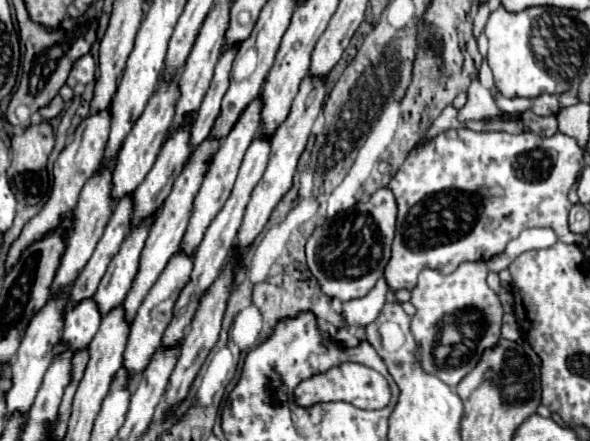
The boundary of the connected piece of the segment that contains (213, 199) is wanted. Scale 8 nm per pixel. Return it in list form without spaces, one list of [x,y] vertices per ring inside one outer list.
[[[256,98],[246,110],[244,114],[240,116],[240,120],[236,122],[236,126],[232,128],[232,132],[222,140],[220,144],[220,150],[216,152],[216,158],[212,158],[212,166],[196,194],[196,200],[194,200],[194,208],[192,208],[192,216],[190,216],[190,222],[188,222],[188,228],[186,228],[186,234],[182,238],[182,244],[180,244],[180,252],[188,254],[188,256],[194,256],[196,248],[200,246],[212,218],[216,218],[216,214],[222,210],[224,202],[228,200],[228,194],[232,192],[232,182],[236,182],[236,174],[240,170],[240,162],[244,160],[244,154],[248,150],[248,142],[252,142],[252,138],[256,136],[256,130],[258,130],[258,124],[260,124],[260,100]]]

